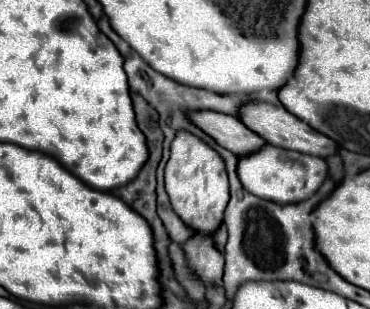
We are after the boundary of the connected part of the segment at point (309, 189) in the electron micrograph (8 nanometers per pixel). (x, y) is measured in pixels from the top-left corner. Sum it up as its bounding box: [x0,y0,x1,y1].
[238,145,328,205]

